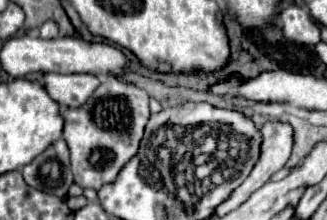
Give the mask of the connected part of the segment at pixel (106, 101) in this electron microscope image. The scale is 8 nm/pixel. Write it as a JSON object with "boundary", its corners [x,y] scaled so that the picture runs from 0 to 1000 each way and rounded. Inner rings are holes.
{"boundary":[[[324,359],[251,486],[196,486],[183,532],[196,541],[190,623],[214,677],[226,832],[300,868],[318,832],[349,823],[373,750],[416,705],[440,568],[459,532],[453,423],[422,386],[385,386],[385,368],[367,359]]]}

